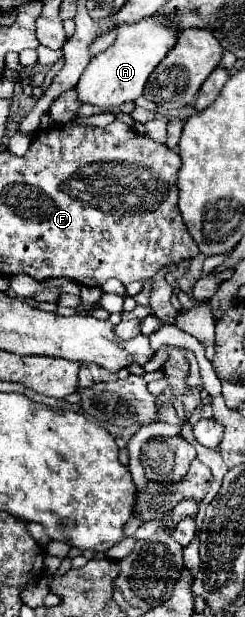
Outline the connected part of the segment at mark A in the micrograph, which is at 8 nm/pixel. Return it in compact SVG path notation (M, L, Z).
M148 16L130 26L120 26L116 30L114 44L96 58L92 58L86 70L82 72L76 84L80 102L94 106L120 106L128 100L140 98L148 76L160 64L160 60L174 48L176 40L178 28L172 28L164 20L158 20L154 16Z

